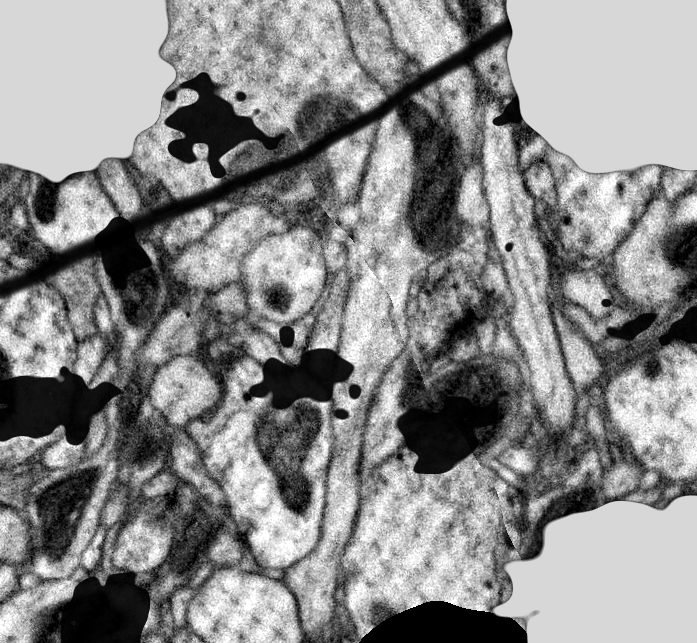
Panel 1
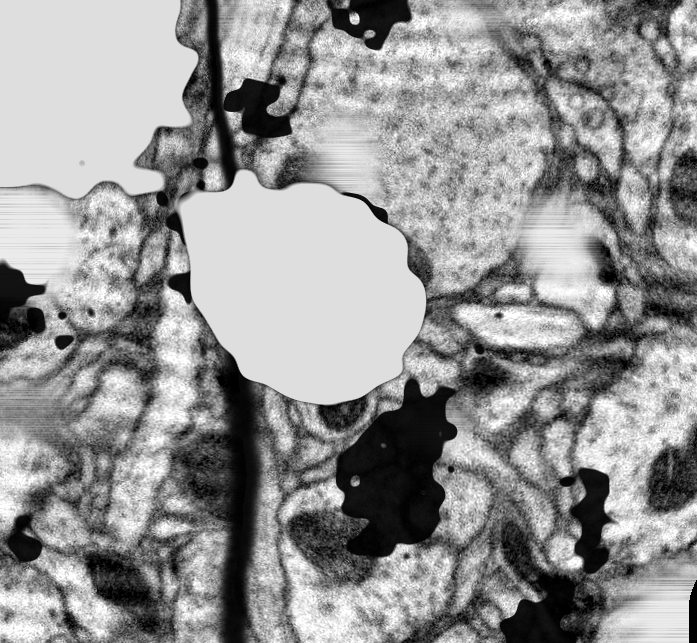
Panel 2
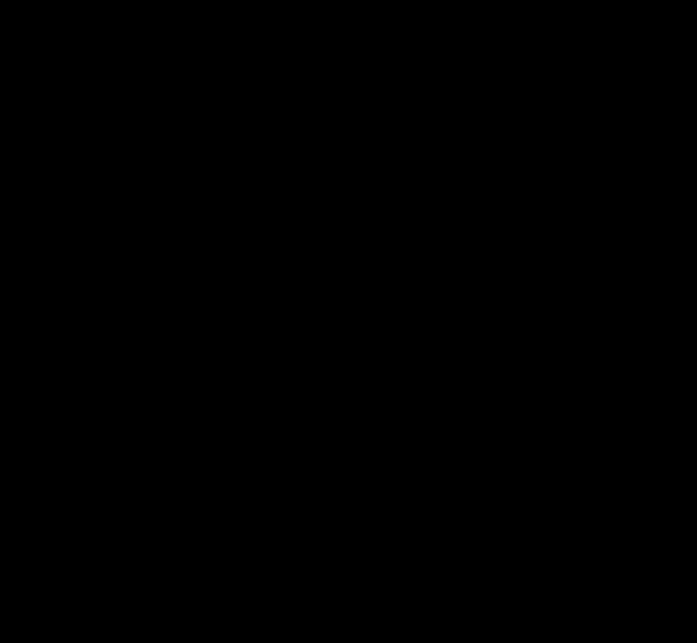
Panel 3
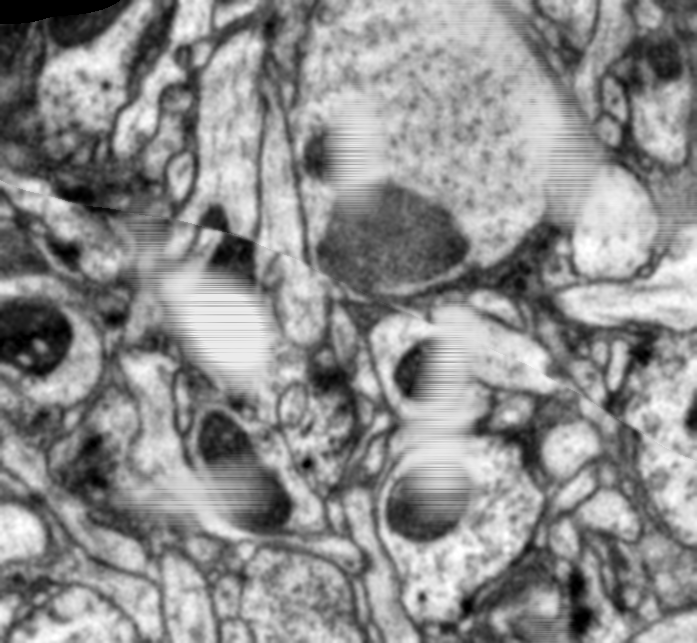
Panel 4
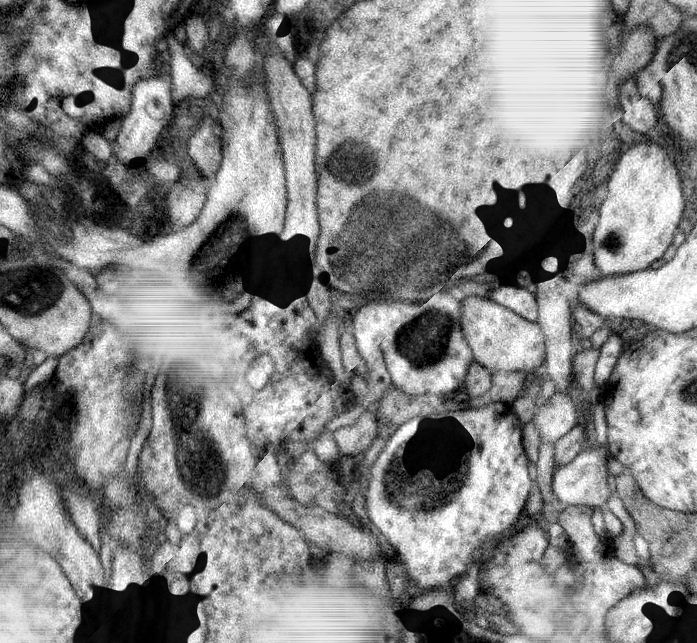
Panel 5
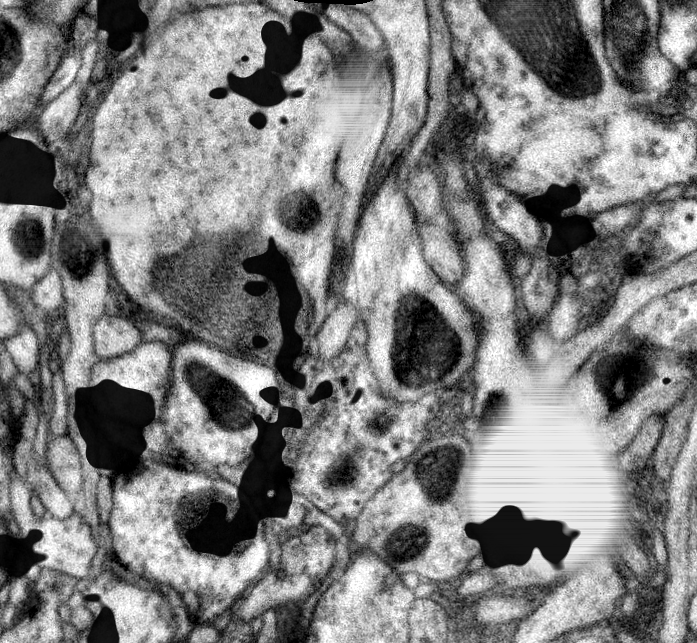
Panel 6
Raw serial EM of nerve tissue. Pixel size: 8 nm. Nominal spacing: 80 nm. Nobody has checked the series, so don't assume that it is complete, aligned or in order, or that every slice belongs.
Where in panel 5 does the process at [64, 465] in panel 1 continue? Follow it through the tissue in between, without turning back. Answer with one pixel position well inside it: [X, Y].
[584, 483]

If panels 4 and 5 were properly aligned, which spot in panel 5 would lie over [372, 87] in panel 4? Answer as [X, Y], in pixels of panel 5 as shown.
[402, 94]

